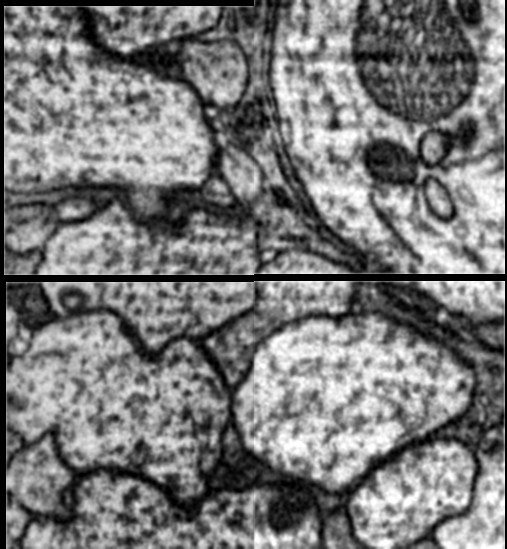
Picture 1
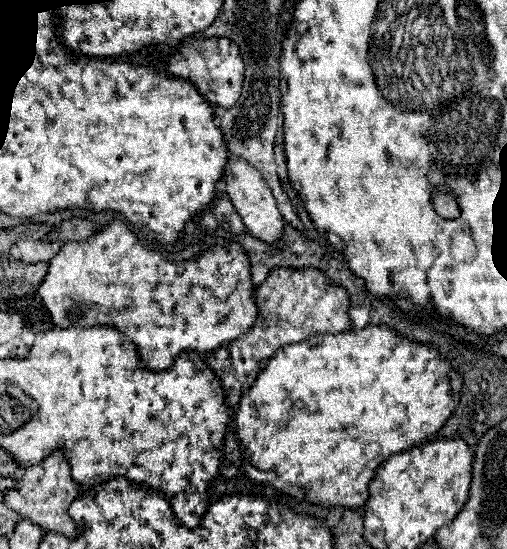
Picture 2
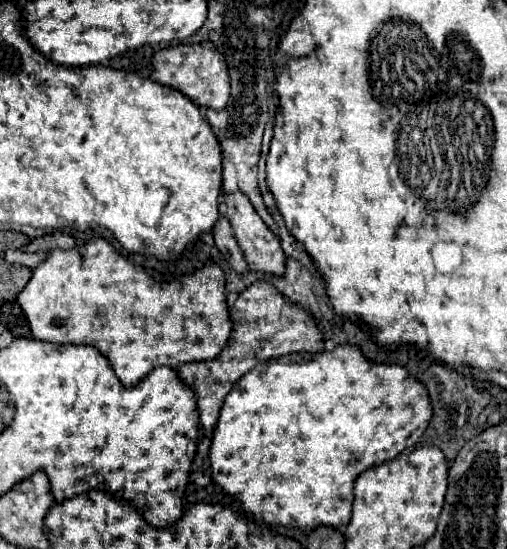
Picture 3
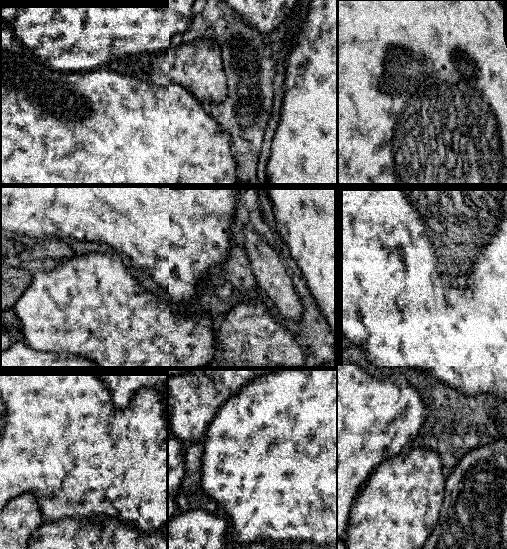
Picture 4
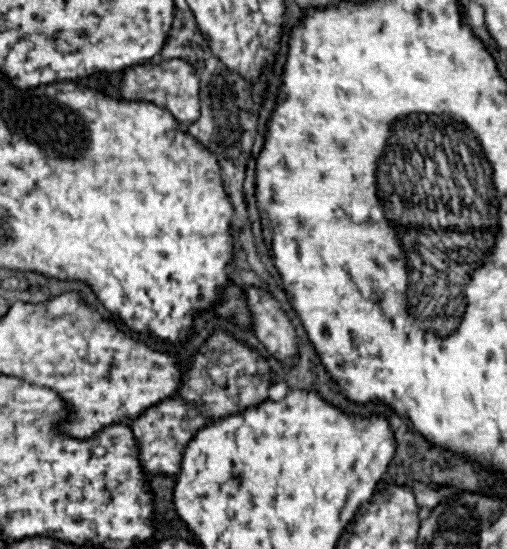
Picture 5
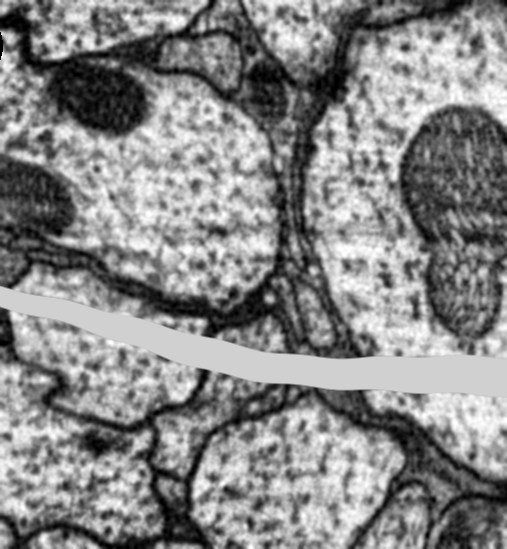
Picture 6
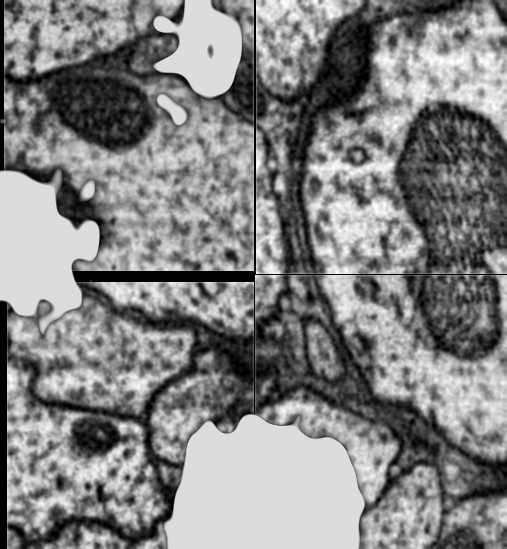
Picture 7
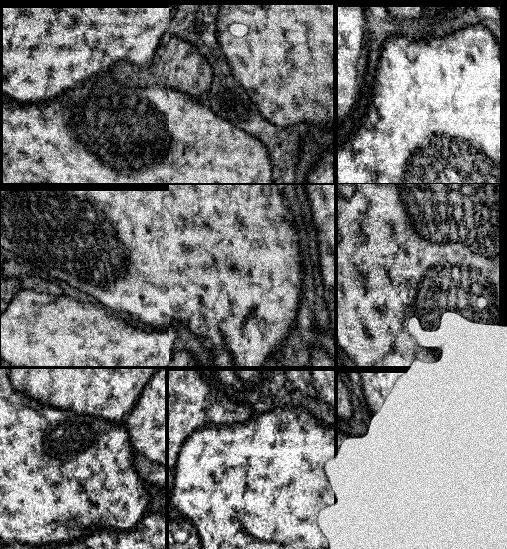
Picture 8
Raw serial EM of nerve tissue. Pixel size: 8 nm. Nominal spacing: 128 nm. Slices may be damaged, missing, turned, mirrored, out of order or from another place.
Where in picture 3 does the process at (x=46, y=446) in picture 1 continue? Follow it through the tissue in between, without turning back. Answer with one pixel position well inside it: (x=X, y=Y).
(x=18, y=516)

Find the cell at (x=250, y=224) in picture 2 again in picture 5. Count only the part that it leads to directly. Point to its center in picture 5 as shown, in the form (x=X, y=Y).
(x=271, y=325)

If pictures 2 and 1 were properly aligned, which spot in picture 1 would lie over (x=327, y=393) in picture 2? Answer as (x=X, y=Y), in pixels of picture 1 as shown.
(x=310, y=385)

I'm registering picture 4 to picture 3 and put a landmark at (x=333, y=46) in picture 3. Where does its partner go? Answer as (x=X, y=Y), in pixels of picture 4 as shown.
(x=331, y=46)

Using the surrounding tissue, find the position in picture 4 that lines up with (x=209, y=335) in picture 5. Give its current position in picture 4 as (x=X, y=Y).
(x=233, y=312)

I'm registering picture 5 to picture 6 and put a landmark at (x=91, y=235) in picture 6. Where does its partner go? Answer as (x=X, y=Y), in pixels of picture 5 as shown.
(x=66, y=278)

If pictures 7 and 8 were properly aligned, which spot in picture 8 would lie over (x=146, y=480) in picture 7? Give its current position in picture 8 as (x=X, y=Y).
(x=135, y=476)

